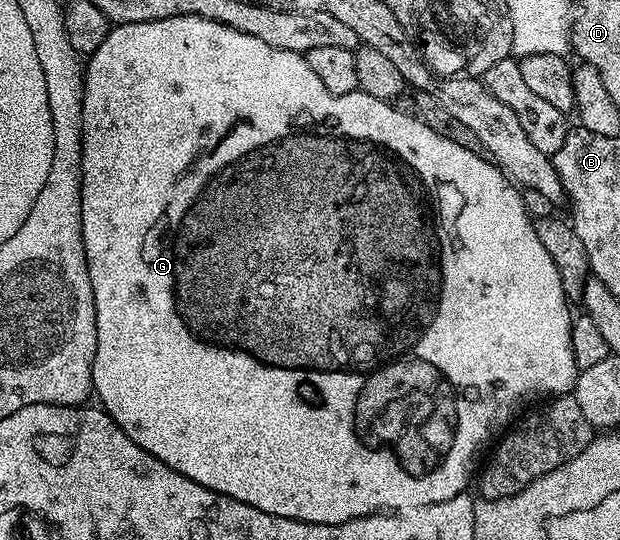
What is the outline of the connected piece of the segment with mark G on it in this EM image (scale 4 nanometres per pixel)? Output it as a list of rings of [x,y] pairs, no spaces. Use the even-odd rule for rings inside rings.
[[[173,16],[173,17],[172,17],[172,18],[164,18],[164,19],[163,19],[163,20],[157,20],[157,21],[156,21],[156,22],[136,22],[136,23],[135,23],[135,24],[119,24],[119,25],[117,25],[117,26],[114,26],[114,27],[111,27],[111,29],[110,29],[110,33],[109,33],[109,34],[108,34],[108,38],[104,38],[104,43],[103,43],[103,44],[102,44],[102,45],[101,45],[101,46],[100,46],[100,50],[96,50],[96,51],[95,51],[95,52],[94,52],[94,53],[93,53],[93,54],[91,54],[91,56],[89,56],[89,58],[88,58],[88,59],[87,59],[87,60],[86,60],[86,61],[85,61],[85,64],[84,64],[84,90],[83,90],[83,91],[82,91],[82,162],[81,162],[81,165],[80,165],[80,171],[81,171],[81,173],[82,173],[82,185],[81,185],[81,186],[80,186],[80,222],[81,222],[81,223],[82,223],[82,241],[83,241],[83,242],[84,242],[84,254],[85,254],[85,255],[86,255],[86,265],[87,265],[87,266],[88,266],[88,278],[89,278],[89,279],[90,279],[90,285],[91,285],[91,286],[92,286],[92,294],[93,294],[93,295],[94,295],[94,309],[95,309],[95,310],[96,310],[96,358],[95,358],[95,359],[94,359],[94,361],[93,361],[93,362],[92,362],[92,392],[93,392],[93,395],[94,395],[94,396],[95,396],[95,397],[96,397],[96,400],[97,400],[97,396],[98,396],[98,400],[99,400],[99,401],[98,401],[98,400],[97,400],[97,403],[98,403],[98,404],[99,404],[99,405],[101,405],[101,407],[102,407],[102,408],[103,408],[103,409],[104,409],[104,411],[106,411],[106,412],[107,412],[107,413],[108,413],[108,415],[110,415],[110,416],[111,416],[111,417],[112,417],[112,419],[114,419],[114,421],[115,421],[115,422],[116,422],[116,424],[117,424],[117,425],[118,425],[118,426],[120,426],[120,430],[124,430],[124,434],[128,434],[128,438],[132,438],[132,442],[136,442],[136,446],[140,446],[140,447],[141,447],[141,448],[143,448],[143,449],[144,449],[144,450],[148,450],[148,454],[152,454],[152,455],[153,455],[153,456],[155,456],[155,457],[156,457],[156,458],[160,458],[160,462],[164,462],[164,466],[172,466],[172,470],[176,470],[176,471],[177,471],[177,472],[179,472],[179,473],[180,473],[180,474],[184,474],[184,478],[188,478],[188,479],[189,479],[189,480],[191,480],[191,481],[192,481],[192,482],[196,482],[196,483],[197,483],[197,484],[199,484],[199,485],[200,485],[200,486],[204,486],[204,487],[205,487],[205,488],[207,488],[207,489],[208,489],[208,490],[212,490],[212,491],[213,491],[213,492],[218,492],[218,493],[219,493],[219,494],[221,494],[221,495],[222,495],[222,496],[227,496],[227,497],[228,497],[228,498],[236,498],[236,502],[244,502],[244,503],[245,503],[245,504],[247,504],[247,505],[248,505],[248,506],[256,506],[256,510],[264,510],[264,514],[276,514],[276,515],[277,515],[277,516],[279,516],[279,517],[280,517],[280,518],[296,518],[296,519],[297,519],[297,520],[299,520],[299,521],[300,521],[300,522],[312,522],[312,523],[313,523],[313,524],[343,524],[343,523],[344,523],[344,522],[348,522],[348,521],[349,521],[349,520],[355,520],[355,519],[356,519],[356,518],[364,518],[364,517],[365,517],[365,516],[375,516],[375,514],[376,514],[376,513],[378,513],[378,512],[392,512],[392,511],[395,511],[395,510],[409,510],[409,509],[411,509],[411,508],[423,508],[423,507],[424,507],[424,506],[432,506],[432,505],[433,505],[433,504],[439,504],[439,503],[440,503],[440,502],[448,502],[448,498],[456,498],[456,497],[457,497],[457,496],[458,496],[458,495],[460,495],[460,493],[462,493],[462,492],[464,492],[464,491],[467,491],[467,488],[468,488],[468,485],[466,485],[466,483],[468,483],[468,482],[469,482],[469,480],[470,480],[470,475],[472,475],[472,474],[473,474],[473,472],[474,472],[474,468],[473,468],[473,466],[472,466],[472,465],[470,465],[470,463],[472,463],[472,462],[473,462],[473,460],[474,460],[474,459],[476,459],[476,458],[477,458],[477,456],[478,456],[478,451],[480,451],[480,450],[481,450],[481,448],[482,448],[482,447],[484,447],[484,446],[485,446],[485,444],[486,444],[486,443],[488,443],[488,442],[489,442],[489,440],[490,440],[490,435],[492,435],[492,434],[493,434],[493,432],[498,432],[498,431],[499,431],[499,432],[498,432],[498,433],[501,433],[501,432],[502,432],[502,431],[503,431],[503,429],[505,429],[505,428],[506,428],[506,427],[507,427],[507,425],[509,425],[509,424],[510,424],[510,423],[511,423],[511,421],[510,421],[510,422],[509,422],[509,420],[510,420],[510,419],[512,419],[512,418],[513,418],[513,416],[514,416],[514,415],[516,415],[516,414],[517,414],[517,412],[518,412],[518,411],[520,411],[520,410],[521,410],[521,408],[522,408],[522,407],[524,407],[524,406],[525,406],[525,404],[526,404],[526,403],[528,403],[528,402],[529,402],[529,400],[534,400],[534,399],[536,399],[536,398],[537,398],[537,396],[546,396],[546,397],[545,397],[545,398],[557,398],[557,397],[560,397],[560,396],[564,396],[564,395],[567,395],[567,393],[569,393],[569,392],[570,392],[570,391],[571,391],[571,389],[573,389],[573,387],[574,387],[574,381],[575,381],[575,380],[577,380],[577,379],[578,379],[578,374],[579,374],[579,371],[580,371],[580,369],[579,369],[579,366],[578,366],[578,362],[577,362],[577,360],[575,360],[575,358],[574,358],[574,329],[575,329],[575,325],[574,325],[574,324],[573,324],[573,323],[571,323],[571,324],[570,324],[570,309],[572,309],[572,308],[571,308],[571,305],[570,305],[570,304],[569,304],[569,303],[568,303],[568,299],[567,299],[567,297],[566,297],[566,294],[565,294],[565,292],[564,292],[564,290],[563,290],[563,289],[562,289],[562,284],[561,284],[561,274],[560,274],[560,273],[559,273],[559,272],[558,272],[558,270],[557,270],[557,266],[555,266],[555,265],[554,265],[554,264],[553,264],[553,260],[552,260],[552,258],[551,258],[551,257],[550,257],[550,256],[549,256],[549,254],[548,254],[548,251],[546,251],[546,249],[545,249],[545,248],[544,248],[544,245],[543,245],[543,243],[542,243],[542,242],[540,242],[540,238],[539,238],[539,237],[538,237],[538,236],[537,236],[537,230],[536,230],[536,228],[535,228],[535,221],[534,221],[534,220],[533,220],[533,219],[531,219],[531,217],[530,217],[530,215],[529,215],[529,213],[527,213],[527,212],[526,212],[526,210],[525,210],[525,204],[524,204],[524,202],[523,202],[523,201],[522,201],[522,192],[521,192],[521,191],[519,191],[519,189],[518,189],[518,188],[517,188],[517,187],[515,187],[515,185],[514,185],[514,184],[513,184],[513,183],[511,183],[511,181],[509,181],[509,180],[507,180],[507,179],[506,179],[506,174],[505,174],[505,172],[503,172],[503,171],[502,171],[502,169],[501,169],[501,168],[499,168],[499,167],[498,167],[498,165],[497,165],[497,164],[495,164],[495,163],[494,163],[494,161],[493,161],[493,160],[491,160],[491,159],[489,159],[489,158],[487,158],[487,157],[486,157],[486,156],[477,156],[477,155],[476,155],[476,154],[472,154],[472,150],[464,150],[464,146],[460,146],[460,145],[459,145],[459,144],[457,144],[457,143],[456,143],[456,142],[452,142],[452,141],[451,141],[451,140],[449,140],[449,139],[448,139],[448,138],[444,138],[444,137],[443,137],[443,136],[441,136],[441,135],[440,135],[440,134],[436,134],[436,130],[432,130],[432,129],[431,129],[431,128],[429,128],[429,127],[428,127],[428,126],[427,126],[427,124],[425,124],[425,123],[424,123],[424,121],[423,121],[423,120],[420,120],[420,119],[418,119],[418,117],[417,117],[417,115],[414,115],[414,114],[411,114],[411,113],[410,113],[410,112],[409,112],[409,111],[407,111],[407,112],[408,112],[408,113],[406,113],[406,112],[401,112],[401,110],[400,110],[400,109],[398,109],[398,108],[394,108],[394,107],[398,107],[398,106],[395,106],[395,105],[394,105],[394,104],[393,104],[393,103],[391,103],[391,101],[388,101],[388,100],[381,100],[381,99],[380,99],[380,98],[372,98],[372,94],[364,94],[364,93],[363,93],[363,92],[359,92],[359,91],[357,91],[357,92],[353,92],[353,93],[352,93],[352,94],[340,94],[340,95],[339,95],[339,96],[334,96],[334,95],[333,95],[333,94],[332,94],[332,90],[327,90],[327,88],[326,88],[326,87],[325,87],[325,86],[323,86],[323,84],[321,84],[321,82],[320,82],[320,78],[316,78],[316,73],[315,73],[315,72],[313,72],[313,71],[312,71],[312,66],[308,66],[308,62],[307,62],[307,61],[306,61],[306,58],[305,58],[305,55],[303,55],[303,53],[300,53],[300,52],[293,52],[293,51],[292,51],[292,50],[276,50],[276,46],[268,46],[268,42],[260,42],[260,38],[252,38],[252,34],[244,34],[244,33],[243,33],[243,32],[241,32],[241,31],[240,31],[240,30],[232,30],[232,26],[224,26],[224,25],[223,25],[223,24],[221,24],[221,23],[220,23],[220,22],[216,22],[216,21],[215,21],[215,20],[209,20],[209,19],[208,19],[208,18],[200,18],[200,17],[199,17],[199,16]]]

